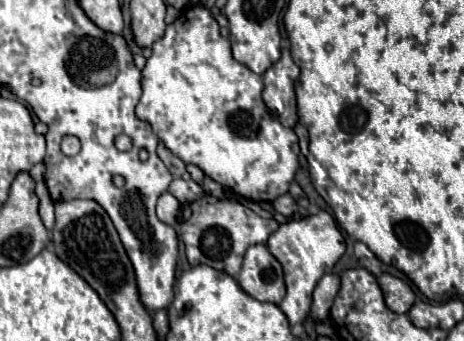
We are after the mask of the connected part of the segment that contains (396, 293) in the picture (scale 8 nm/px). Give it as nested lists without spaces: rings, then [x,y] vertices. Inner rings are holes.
[[[382,274],[382,276],[378,278],[378,282],[380,282],[380,288],[382,288],[382,292],[384,292],[386,306],[388,306],[392,312],[396,312],[396,314],[406,314],[406,312],[412,308],[416,296],[414,296],[412,288],[410,288],[404,280],[400,280],[400,278],[392,276],[392,274]]]

